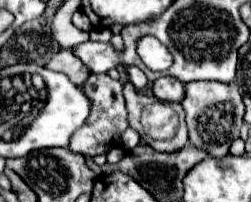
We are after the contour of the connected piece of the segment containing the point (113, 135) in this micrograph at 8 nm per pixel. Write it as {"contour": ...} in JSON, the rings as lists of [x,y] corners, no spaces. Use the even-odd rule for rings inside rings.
{"contour":[[[91,74],[89,80],[83,84],[83,92],[93,100],[93,108],[85,126],[73,134],[69,142],[69,150],[79,152],[83,156],[97,156],[97,154],[105,154],[113,146],[121,146],[121,136],[129,126],[125,98],[123,98],[123,84],[119,80],[109,78],[107,74]]]}

